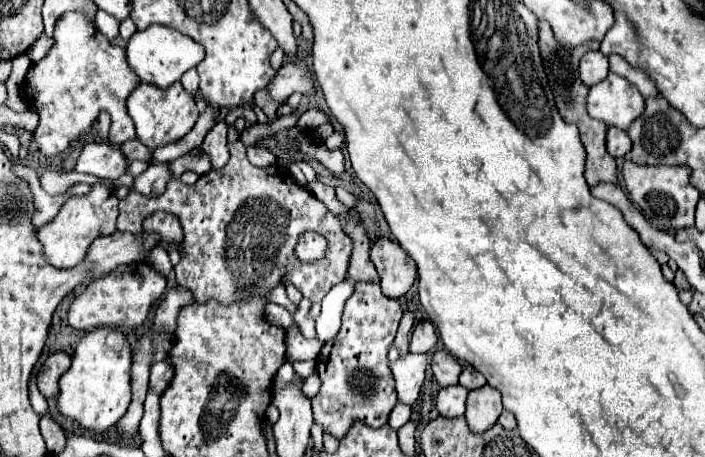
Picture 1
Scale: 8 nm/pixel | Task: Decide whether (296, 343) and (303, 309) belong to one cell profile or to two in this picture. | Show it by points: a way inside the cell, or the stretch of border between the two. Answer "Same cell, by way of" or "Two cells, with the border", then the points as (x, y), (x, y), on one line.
Two cells, with the border (296, 325), (299, 327), (304, 337), (309, 339), (317, 338)

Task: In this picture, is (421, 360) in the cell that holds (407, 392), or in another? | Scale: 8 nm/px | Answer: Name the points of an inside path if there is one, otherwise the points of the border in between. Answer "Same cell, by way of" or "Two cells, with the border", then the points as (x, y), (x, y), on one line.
Same cell, by way of (407, 379)

